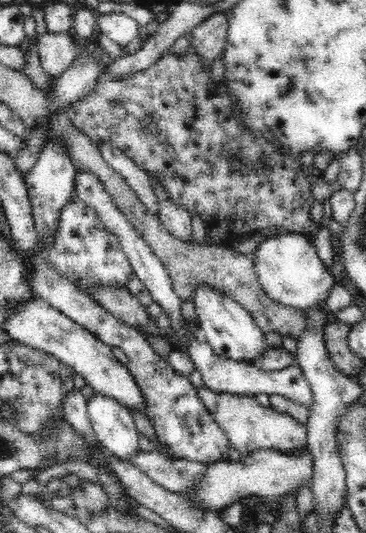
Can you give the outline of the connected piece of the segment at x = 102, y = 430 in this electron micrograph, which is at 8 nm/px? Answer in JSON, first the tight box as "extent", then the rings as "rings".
{"extent":[87,391,140,462],"rings":[[[94,391],[91,398],[87,400],[87,415],[101,446],[111,451],[111,454],[119,456],[119,459],[132,462],[134,453],[137,453],[140,449],[139,432],[135,428],[129,408],[111,398],[111,396]]]}

